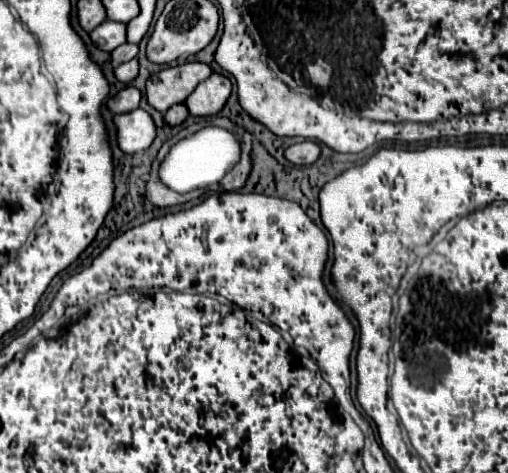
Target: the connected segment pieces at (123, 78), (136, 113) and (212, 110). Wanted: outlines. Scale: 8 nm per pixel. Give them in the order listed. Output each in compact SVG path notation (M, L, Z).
M136 58L120 64L120 66L114 70L116 80L118 80L118 82L124 82L124 84L132 82L132 80L136 78L136 74L138 74L138 60L136 60Z
M136 108L112 118L116 126L116 142L124 154L144 152L156 138L156 126L148 112Z
M212 74L194 88L194 92L184 100L184 104L190 116L216 116L226 104L230 92L230 80L220 74Z

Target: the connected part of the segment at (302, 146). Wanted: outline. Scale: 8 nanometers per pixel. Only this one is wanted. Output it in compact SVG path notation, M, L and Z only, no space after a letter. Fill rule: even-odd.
M310 140L298 142L284 150L284 158L296 166L308 166L308 164L316 162L318 156L320 156L320 148L318 148L318 144L310 142Z

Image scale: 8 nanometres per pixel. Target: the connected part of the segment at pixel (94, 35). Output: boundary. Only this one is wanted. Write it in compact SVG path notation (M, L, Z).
M104 20L98 28L94 28L90 32L90 40L94 42L96 48L100 48L104 52L112 52L114 48L118 48L126 42L126 24Z

